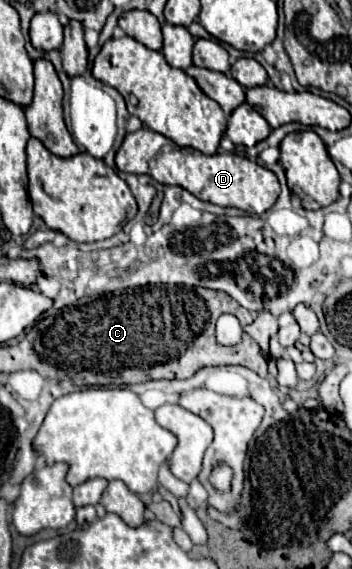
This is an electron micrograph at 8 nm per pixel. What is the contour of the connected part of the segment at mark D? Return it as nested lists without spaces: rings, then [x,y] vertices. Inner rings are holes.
[[[141,128],[125,136],[121,148],[117,150],[115,164],[121,172],[149,174],[159,184],[181,186],[193,196],[197,196],[199,200],[225,206],[225,208],[239,208],[243,212],[257,214],[257,216],[267,212],[277,202],[277,196],[279,196],[277,176],[271,170],[251,162],[249,158],[241,158],[235,154],[231,156],[225,152],[207,156],[193,148],[181,148],[173,140],[149,128]]]

